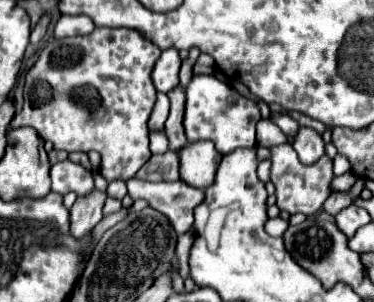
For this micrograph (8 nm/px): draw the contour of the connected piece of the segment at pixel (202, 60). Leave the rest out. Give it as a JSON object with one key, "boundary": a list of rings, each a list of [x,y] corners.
{"boundary":[[[200,53],[198,61],[194,63],[194,73],[196,73],[196,75],[214,73],[214,67],[216,67],[216,63],[214,63],[214,57],[212,57],[212,55],[208,55],[208,53]]]}

